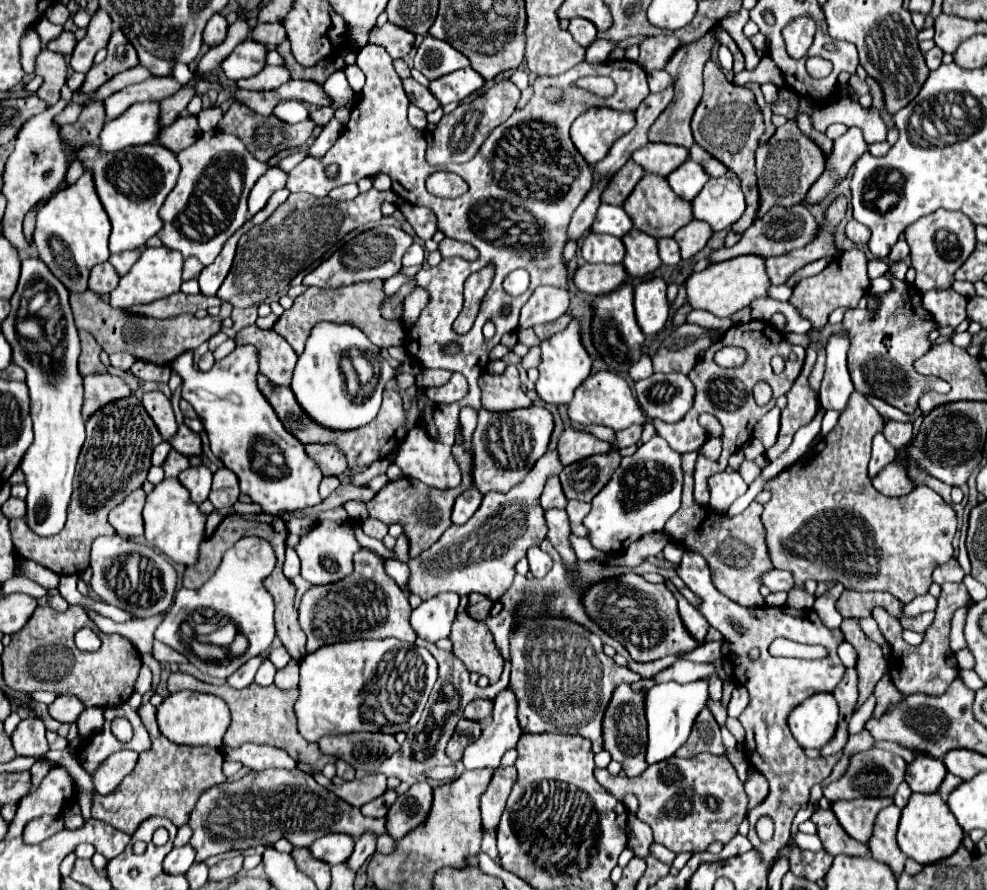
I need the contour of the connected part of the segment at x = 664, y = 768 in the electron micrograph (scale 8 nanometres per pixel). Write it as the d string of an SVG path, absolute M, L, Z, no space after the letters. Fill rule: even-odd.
M700 753L692 759L670 757L656 765L650 765L640 777L612 777L608 769L594 769L594 777L616 799L626 797L626 793L634 793L640 801L638 819L652 827L656 843L662 843L666 849L674 853L684 853L684 851L698 853L698 851L706 851L706 847L714 841L726 843L726 839L732 837L726 833L738 833L738 825L748 813L748 797L746 797L744 785L740 783L732 763L722 755L718 757L710 753Z

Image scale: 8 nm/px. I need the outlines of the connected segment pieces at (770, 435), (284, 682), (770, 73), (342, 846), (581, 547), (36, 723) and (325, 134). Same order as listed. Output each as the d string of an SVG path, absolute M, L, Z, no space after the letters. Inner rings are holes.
M774 407L770 409L758 423L754 429L754 437L760 439L764 443L764 447L772 447L776 443L776 435L778 435L778 427L780 427L780 409Z
M290 661L286 669L282 669L280 673L276 673L274 683L276 683L276 687L280 687L280 689L298 687L298 663L296 663L296 661Z
M762 57L756 69L752 69L752 71L744 69L742 73L734 75L736 85L744 85L750 81L756 81L756 83L768 83L770 81L774 85L784 85L784 79L780 77L780 69L774 67L774 61L770 57Z
M342 833L318 837L308 847L308 851L310 851L310 855L314 859L326 861L328 865L338 865L340 861L348 859L350 853L352 853L352 849L354 849L354 839L348 837L348 835L342 835Z
M570 533L570 545L572 545L572 549L574 549L574 553L576 553L576 559L578 559L578 563L586 563L586 559L588 559L588 563L594 559L594 557L598 557L600 559L600 563L598 565L602 565L602 561L604 561L604 553L602 551L598 551L598 549L594 549L592 545L590 545L590 541L588 539L584 539L584 537L578 537L578 535L572 535Z
M36 717L22 719L12 735L12 745L16 749L16 755L44 759L44 755L48 753L44 723Z
M334 117L330 123L326 123L324 125L324 129L322 129L322 133L320 133L320 137L316 139L316 143L308 149L308 155L312 155L312 157L322 157L332 145L334 145L334 141L340 137L340 133L342 133L342 123Z

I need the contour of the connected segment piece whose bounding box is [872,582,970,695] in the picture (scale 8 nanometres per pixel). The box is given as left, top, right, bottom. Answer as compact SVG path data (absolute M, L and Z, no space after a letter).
M949 583L942 585L942 595L938 599L938 607L936 607L936 617L934 623L930 625L930 629L926 631L926 639L922 645L912 647L902 639L902 627L900 623L888 615L882 607L874 607L872 609L872 617L876 619L880 633L884 635L884 639L890 643L892 647L892 659L890 659L890 675L892 675L892 683L896 685L896 689L900 693L928 693L928 695L942 695L950 683L956 679L958 675L958 661L948 645L948 637L950 637L950 621L952 615L958 607L964 607L970 601L970 595L964 587L964 583Z

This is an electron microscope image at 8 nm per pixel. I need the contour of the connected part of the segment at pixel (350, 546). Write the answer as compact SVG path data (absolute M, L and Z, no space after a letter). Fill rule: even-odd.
M354 519L318 521L306 535L302 535L296 545L296 553L300 557L300 575L312 585L328 585L352 573L352 555L362 549L354 535L356 525L358 521Z

